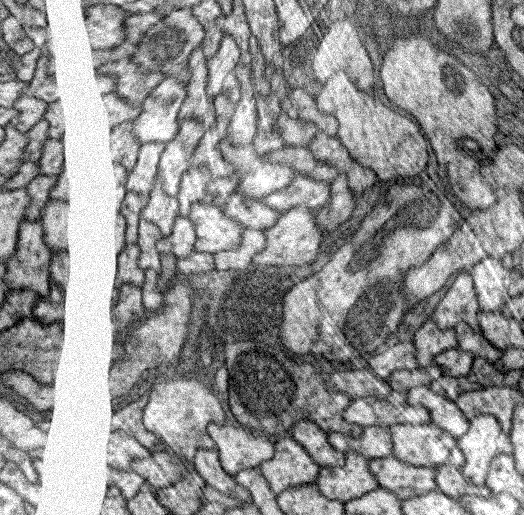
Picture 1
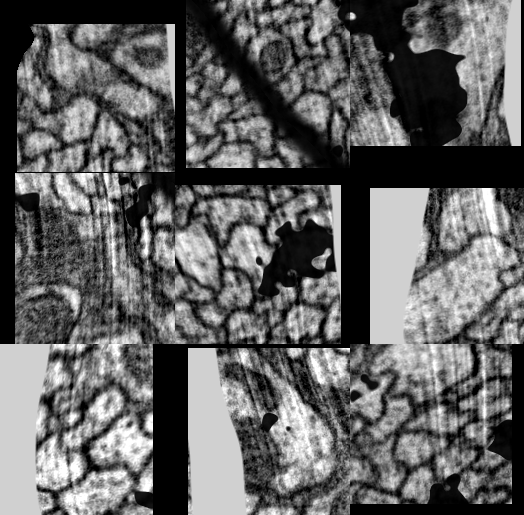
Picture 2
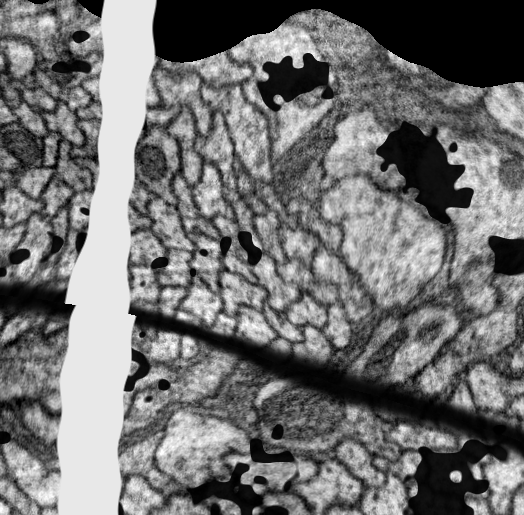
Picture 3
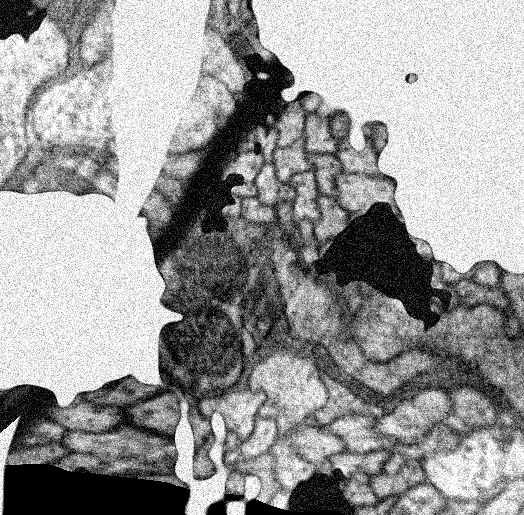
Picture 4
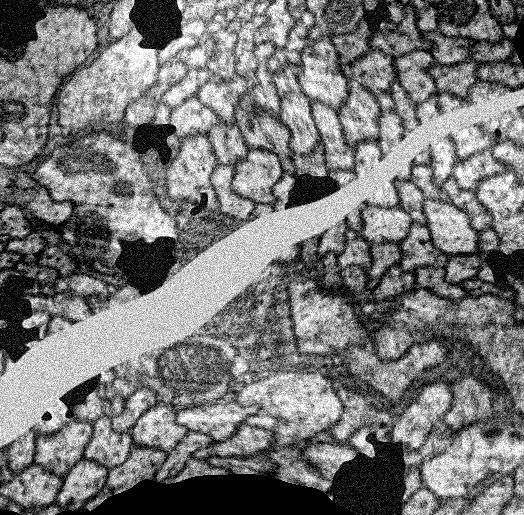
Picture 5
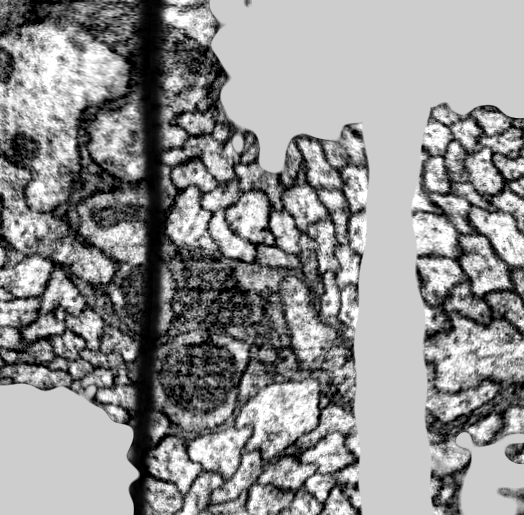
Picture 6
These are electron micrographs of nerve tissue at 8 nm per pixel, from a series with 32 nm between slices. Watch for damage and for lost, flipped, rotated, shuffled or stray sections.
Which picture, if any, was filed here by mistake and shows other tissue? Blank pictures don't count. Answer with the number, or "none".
none

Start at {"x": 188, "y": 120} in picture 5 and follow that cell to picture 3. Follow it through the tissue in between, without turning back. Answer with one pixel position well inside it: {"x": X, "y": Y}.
{"x": 309, "y": 312}

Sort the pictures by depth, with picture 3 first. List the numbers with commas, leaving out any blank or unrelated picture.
3, 2, 6, 1, 4, 5

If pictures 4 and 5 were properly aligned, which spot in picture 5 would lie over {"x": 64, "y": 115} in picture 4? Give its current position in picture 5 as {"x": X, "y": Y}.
{"x": 87, "y": 96}

